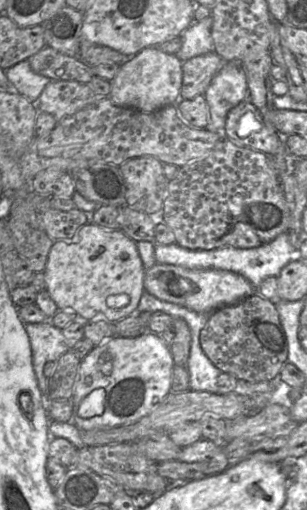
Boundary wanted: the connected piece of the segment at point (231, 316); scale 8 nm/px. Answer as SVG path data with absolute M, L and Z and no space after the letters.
M254 293L208 315L200 332L200 344L220 371L249 382L269 381L279 376L281 368L288 362L288 344L273 301Z

